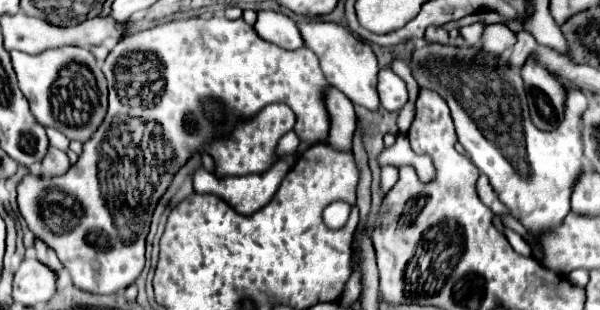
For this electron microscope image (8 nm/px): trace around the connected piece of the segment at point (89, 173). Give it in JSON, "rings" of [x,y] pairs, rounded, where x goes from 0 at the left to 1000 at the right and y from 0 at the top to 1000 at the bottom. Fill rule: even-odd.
{"rings":[[[377,58],[290,65],[210,116],[193,142],[193,155],[183,161],[170,232],[180,258],[183,348],[163,426],[140,465],[133,516],[107,568],[80,581],[43,568],[30,600],[33,690],[47,716],[57,761],[93,806],[103,858],[117,877],[123,923],[153,948],[193,948],[227,910],[240,865],[240,800],[257,671],[280,613],[293,555],[320,510],[320,497],[337,490],[343,458],[380,439],[390,406],[403,387],[423,381],[453,329],[473,329],[487,348],[497,394],[490,426],[497,426],[503,458],[527,465],[540,458],[547,439],[550,394],[537,329],[543,258],[533,232],[527,174],[513,155],[483,168],[450,142],[437,129],[403,58],[390,71]],[[343,316],[373,348],[377,374],[367,400],[353,400],[353,387],[340,368]]]}

